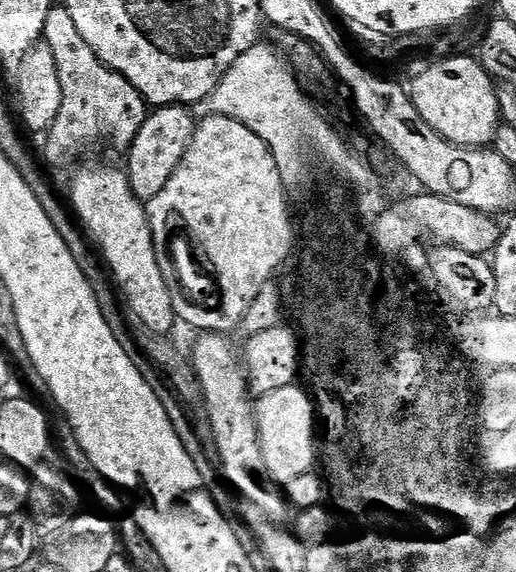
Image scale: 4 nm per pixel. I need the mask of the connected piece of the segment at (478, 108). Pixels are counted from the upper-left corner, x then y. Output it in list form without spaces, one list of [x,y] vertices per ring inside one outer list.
[[[455,53],[449,57],[439,58],[438,63],[431,65],[427,71],[422,71],[414,79],[414,84],[409,84],[408,94],[416,105],[420,117],[440,133],[448,141],[461,147],[489,148],[494,142],[494,134],[500,126],[498,113],[498,87],[495,80],[482,68],[477,58],[469,59],[463,53]]]

